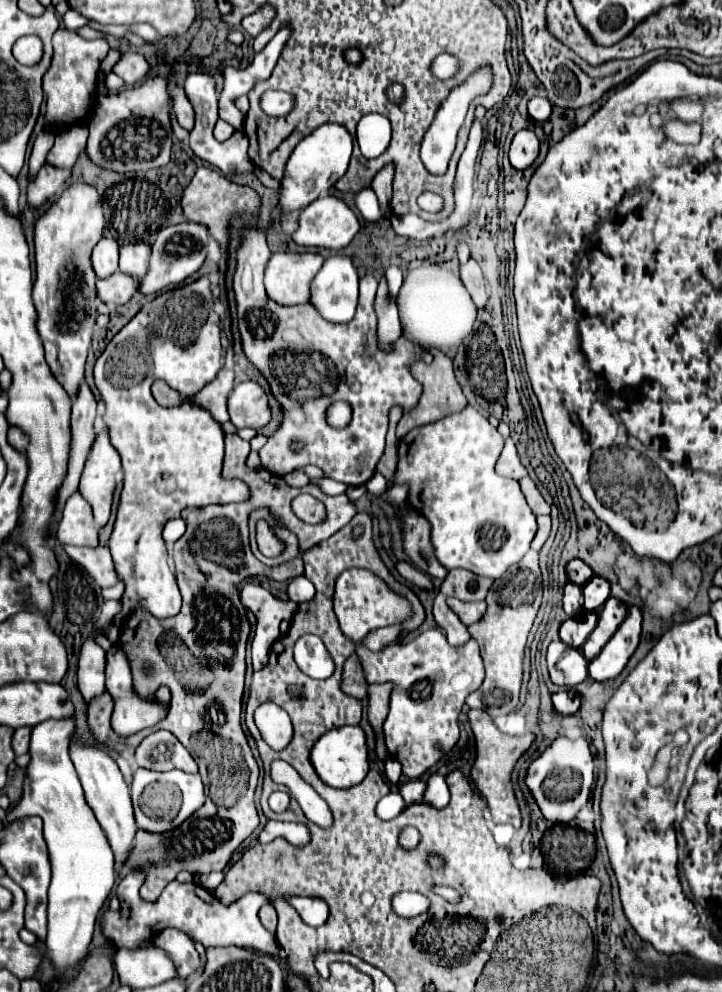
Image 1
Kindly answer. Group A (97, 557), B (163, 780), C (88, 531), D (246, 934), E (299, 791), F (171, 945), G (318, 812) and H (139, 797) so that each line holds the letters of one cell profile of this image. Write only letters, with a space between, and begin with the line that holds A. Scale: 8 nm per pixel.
A
B H
C
D
E G
F

